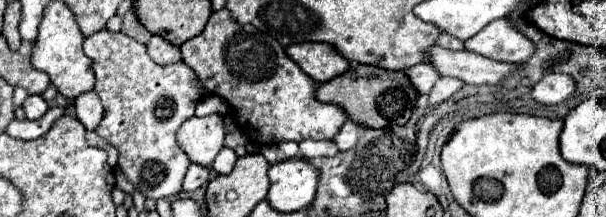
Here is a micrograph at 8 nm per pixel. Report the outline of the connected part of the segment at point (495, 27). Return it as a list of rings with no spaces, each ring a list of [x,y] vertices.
[[[506,18],[490,22],[490,26],[482,28],[474,38],[466,40],[464,46],[470,52],[508,64],[524,62],[530,58],[530,54],[534,54],[534,44],[522,36]]]

